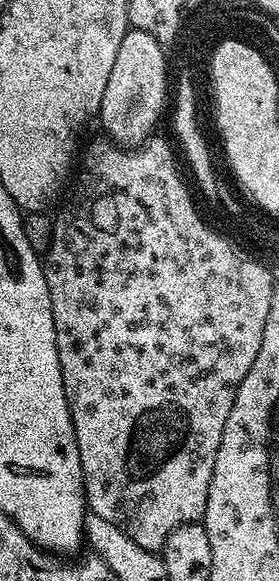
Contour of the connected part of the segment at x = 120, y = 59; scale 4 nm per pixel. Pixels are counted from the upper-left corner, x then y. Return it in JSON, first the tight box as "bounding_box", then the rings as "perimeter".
{"bounding_box":[99,29,170,148],"perimeter":[[[129,29],[118,44],[118,56],[114,56],[114,68],[110,80],[106,80],[106,92],[102,96],[99,121],[104,121],[104,130],[111,141],[125,147],[135,148],[153,137],[156,121],[164,110],[164,101],[170,98],[170,61],[159,41],[150,32]]]}

